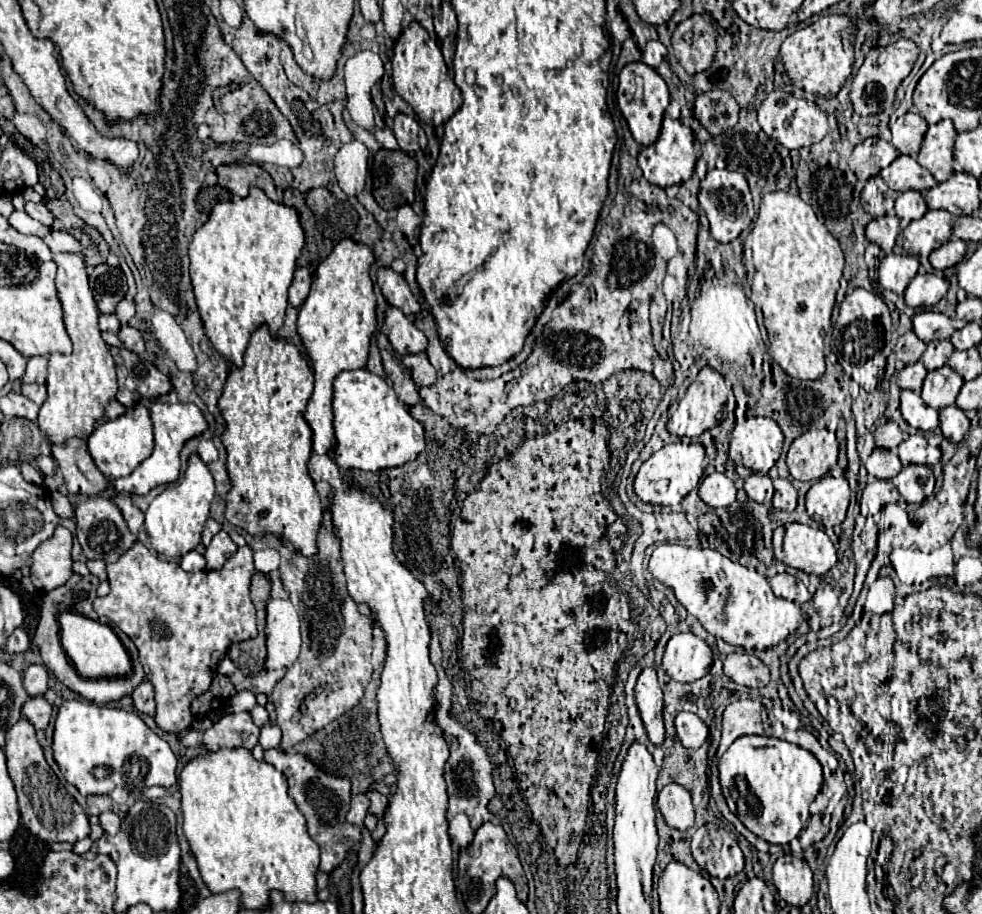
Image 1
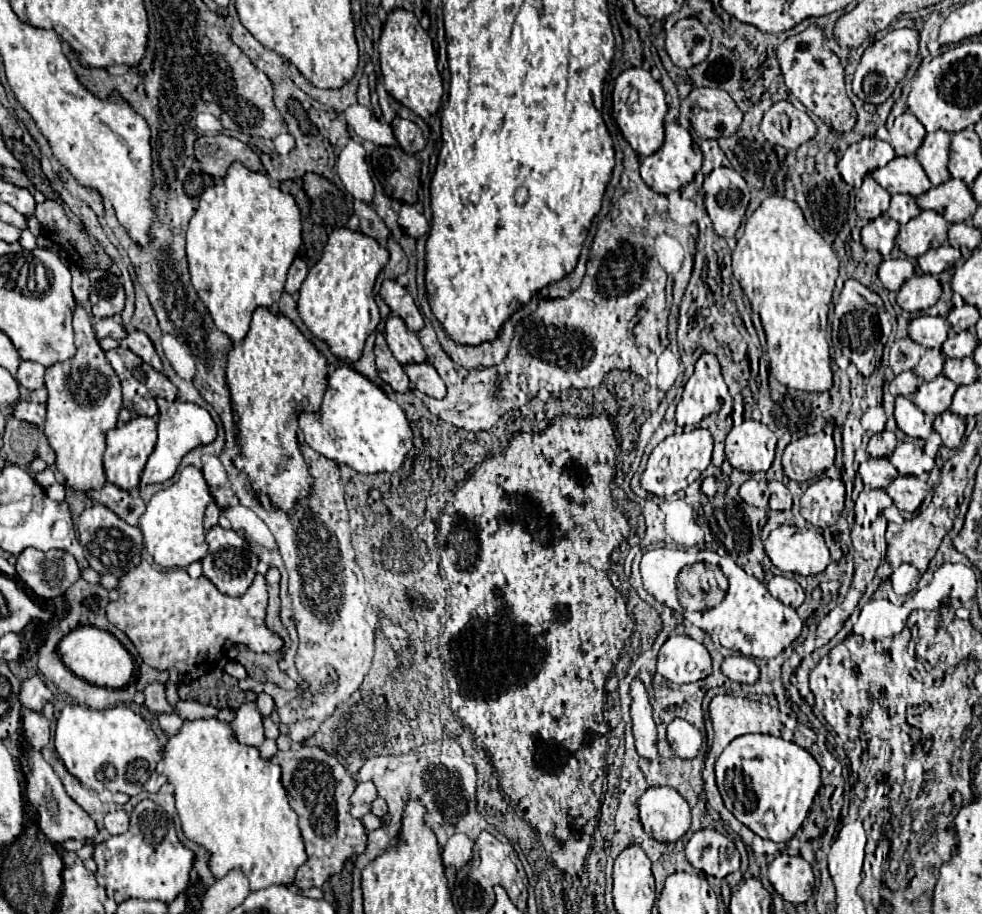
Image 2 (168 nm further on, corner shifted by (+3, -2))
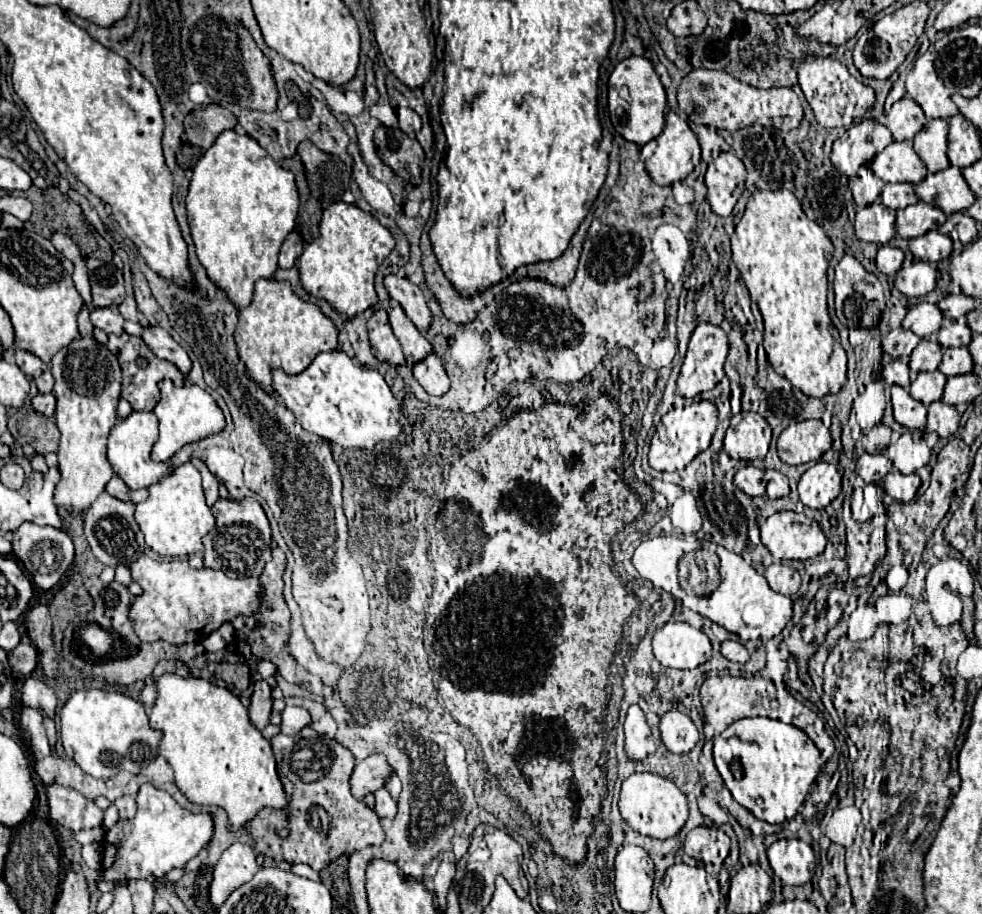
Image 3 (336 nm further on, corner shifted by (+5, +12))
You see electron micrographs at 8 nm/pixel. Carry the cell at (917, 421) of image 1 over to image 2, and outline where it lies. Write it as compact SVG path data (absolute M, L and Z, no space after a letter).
M907 396L895 398L895 420L899 430L903 430L911 438L927 440L933 432L933 418L923 414Z

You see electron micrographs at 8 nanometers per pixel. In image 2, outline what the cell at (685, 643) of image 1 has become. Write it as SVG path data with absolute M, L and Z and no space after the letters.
M671 636L659 650L657 672L675 684L703 680L711 674L711 656L689 636Z

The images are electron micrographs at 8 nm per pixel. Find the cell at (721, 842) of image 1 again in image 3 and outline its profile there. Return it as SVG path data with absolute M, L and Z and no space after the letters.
M697 826L693 828L683 844L685 854L695 860L701 860L711 870L719 870L725 858L729 856L731 838L715 826Z

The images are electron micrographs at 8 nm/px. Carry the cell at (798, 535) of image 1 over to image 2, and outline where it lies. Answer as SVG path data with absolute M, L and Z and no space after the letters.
M779 526L765 540L765 552L781 572L819 574L829 564L829 548L817 530Z

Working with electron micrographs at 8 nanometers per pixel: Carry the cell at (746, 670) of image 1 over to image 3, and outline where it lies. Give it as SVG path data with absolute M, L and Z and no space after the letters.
M725 640L721 644L721 654L731 660L731 662L739 662L739 664L745 664L749 660L749 652L743 644L735 642L735 640Z

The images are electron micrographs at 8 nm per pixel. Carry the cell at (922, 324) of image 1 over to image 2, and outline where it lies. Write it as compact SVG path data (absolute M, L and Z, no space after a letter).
M919 316L909 322L909 338L925 348L941 348L949 332L949 322L943 316Z

